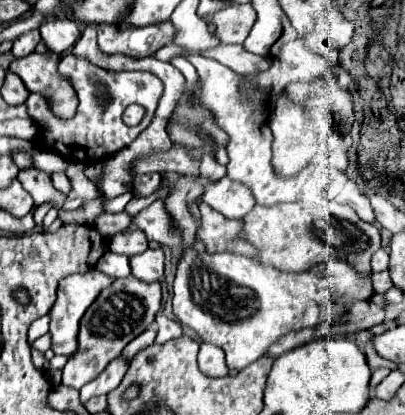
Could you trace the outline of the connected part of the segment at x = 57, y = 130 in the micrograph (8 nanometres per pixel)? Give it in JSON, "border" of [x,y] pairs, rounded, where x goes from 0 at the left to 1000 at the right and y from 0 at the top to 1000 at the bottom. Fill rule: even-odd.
{"border":[[[175,125],[156,135],[156,145],[146,154],[146,173],[175,188],[175,198],[195,227],[190,280],[180,280],[175,289],[136,284],[121,270],[111,236],[96,227],[72,227],[62,255],[67,255],[67,270],[77,275],[81,294],[101,308],[101,328],[96,328],[101,357],[131,361],[131,366],[160,376],[170,390],[230,395],[240,386],[259,386],[264,376],[304,361],[314,347],[323,347],[343,328],[343,318],[353,318],[368,304],[373,280],[378,280],[388,246],[398,236],[398,222],[402,222],[398,193],[368,173],[274,173],[274,169],[244,164],[244,159],[215,149],[215,140],[195,140]],[[323,251],[343,251],[358,260],[358,284],[338,304],[314,304],[299,284],[304,265]]]}

